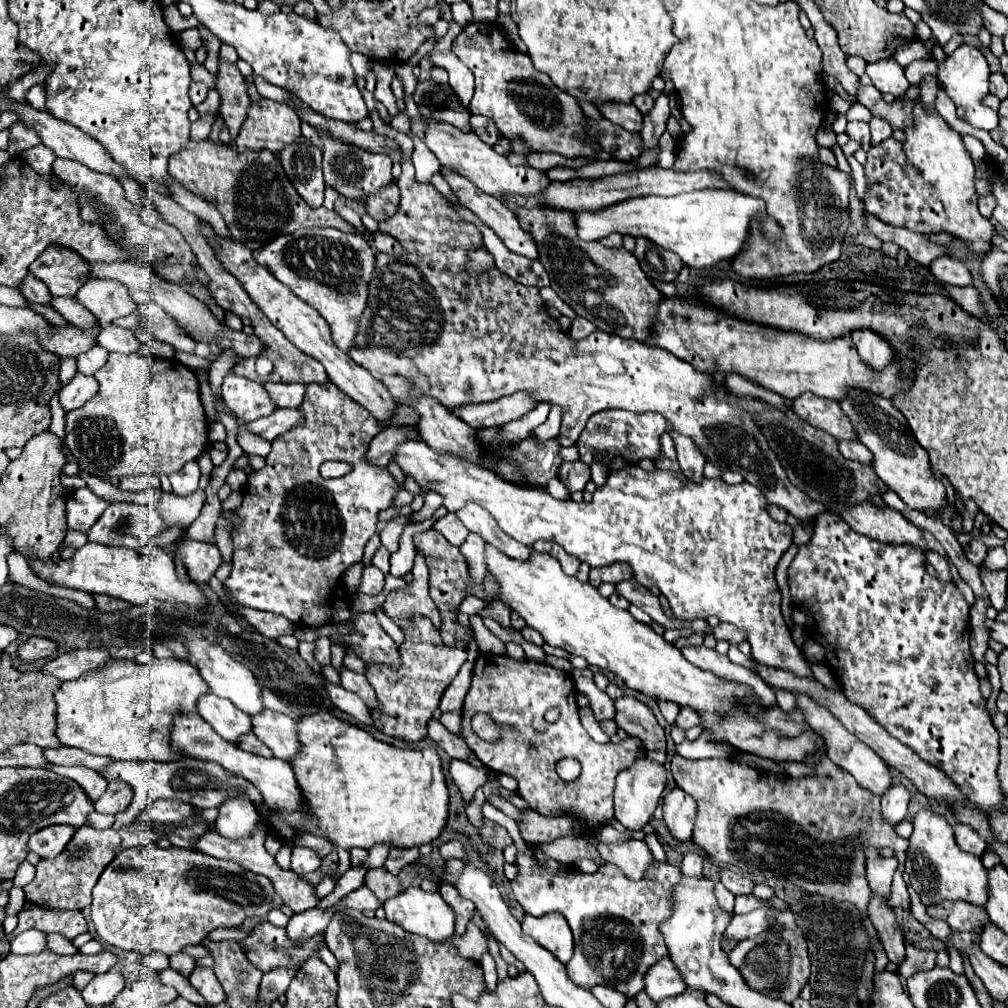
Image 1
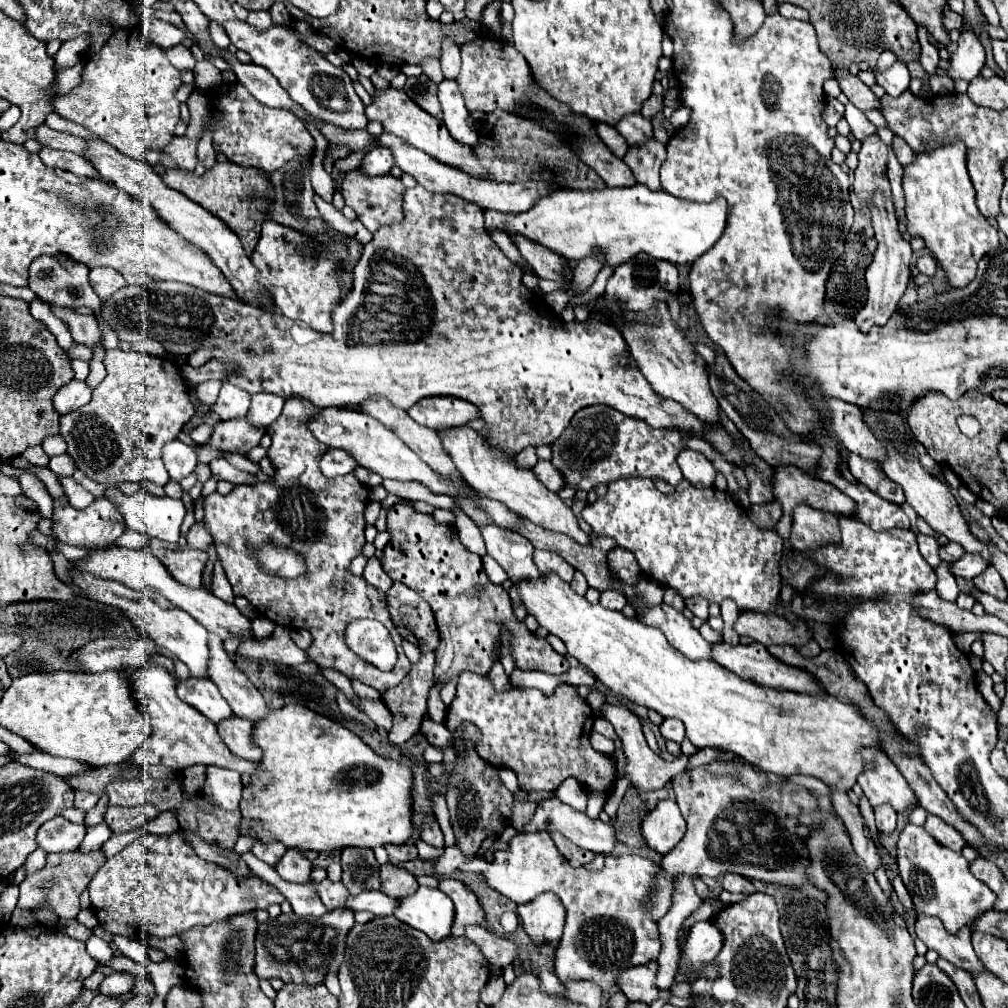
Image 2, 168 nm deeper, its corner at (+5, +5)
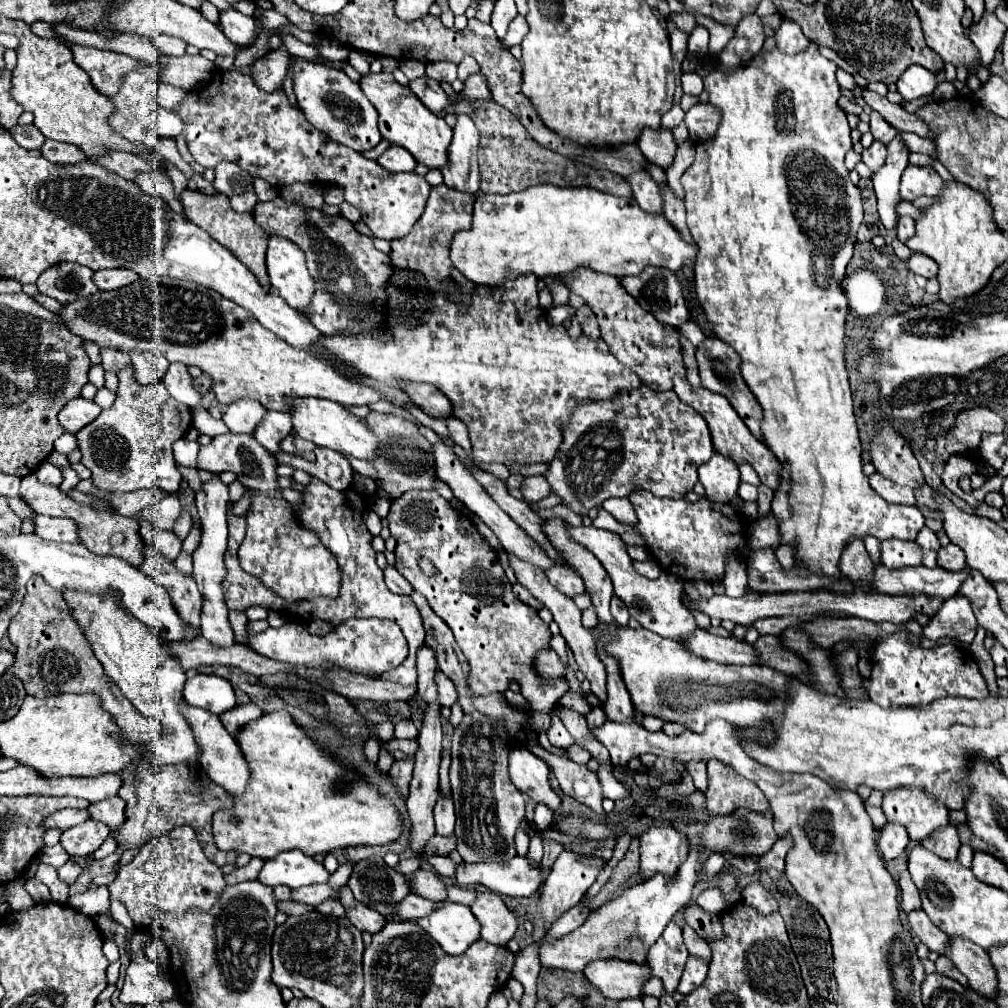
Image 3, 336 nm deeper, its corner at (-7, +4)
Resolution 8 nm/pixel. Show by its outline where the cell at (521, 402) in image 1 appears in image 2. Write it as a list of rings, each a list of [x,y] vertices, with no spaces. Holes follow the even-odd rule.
[[[426,397],[408,409],[410,417],[424,427],[456,427],[478,419],[478,407],[454,397]]]

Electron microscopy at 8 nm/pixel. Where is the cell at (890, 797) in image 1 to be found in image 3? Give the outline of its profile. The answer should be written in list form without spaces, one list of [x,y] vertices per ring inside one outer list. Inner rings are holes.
[[[886,824],[880,832],[880,840],[878,840],[878,848],[880,848],[880,854],[882,858],[888,862],[888,860],[894,860],[898,858],[906,846],[908,846],[908,834],[906,834],[906,828],[902,828],[900,824]]]

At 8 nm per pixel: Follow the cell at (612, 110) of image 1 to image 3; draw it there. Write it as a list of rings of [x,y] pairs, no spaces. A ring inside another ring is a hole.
[[[646,128],[638,140],[638,146],[650,164],[660,168],[670,168],[676,154],[676,142],[670,130],[650,130]]]

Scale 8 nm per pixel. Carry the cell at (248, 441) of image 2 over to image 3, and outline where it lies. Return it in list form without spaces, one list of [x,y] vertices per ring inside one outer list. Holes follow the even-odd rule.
[[[224,434],[216,436],[210,448],[200,446],[198,458],[250,458],[250,472],[238,474],[238,482],[250,492],[250,508],[246,510],[246,538],[238,548],[238,560],[242,570],[254,574],[274,594],[286,602],[312,600],[318,596],[336,598],[340,592],[340,568],[328,548],[310,532],[298,524],[292,506],[282,498],[276,474],[276,458],[270,456],[254,436],[246,434]]]

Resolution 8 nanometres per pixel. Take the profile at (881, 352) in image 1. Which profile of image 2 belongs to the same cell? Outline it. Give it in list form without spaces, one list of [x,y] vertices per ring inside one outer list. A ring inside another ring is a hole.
[[[884,179],[880,183],[880,189],[874,195],[872,201],[872,227],[878,239],[878,249],[874,251],[874,261],[866,269],[866,285],[868,285],[868,301],[860,307],[854,321],[860,327],[862,333],[870,331],[870,327],[882,327],[886,321],[898,311],[898,301],[906,291],[906,285],[910,281],[910,259],[912,259],[912,247],[898,231],[898,219],[894,215],[892,195],[890,195],[890,183]]]

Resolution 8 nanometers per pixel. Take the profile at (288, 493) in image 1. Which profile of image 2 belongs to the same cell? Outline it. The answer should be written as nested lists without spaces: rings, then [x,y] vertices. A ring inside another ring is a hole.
[[[286,399],[282,415],[268,427],[268,435],[272,437],[272,445],[268,449],[268,459],[274,465],[274,471],[276,471],[274,477],[268,483],[236,485],[232,489],[232,493],[228,493],[228,495],[220,495],[220,493],[208,495],[204,499],[204,527],[208,527],[208,531],[214,539],[218,559],[222,561],[222,567],[226,571],[226,577],[232,585],[234,595],[246,597],[258,609],[260,615],[268,617],[270,621],[274,621],[282,627],[308,629],[314,637],[314,641],[308,649],[308,657],[316,665],[334,667],[334,669],[342,671],[344,675],[348,675],[350,679],[360,679],[378,691],[386,691],[388,687],[398,685],[406,677],[406,673],[410,671],[410,661],[404,655],[402,645],[400,645],[402,639],[390,621],[390,615],[386,609],[386,595],[382,591],[378,591],[376,587],[368,585],[362,577],[352,577],[348,573],[350,561],[356,555],[360,555],[362,545],[366,543],[364,541],[364,527],[366,527],[364,509],[368,505],[368,487],[364,483],[360,483],[354,473],[348,473],[344,477],[334,477],[334,479],[322,475],[322,471],[318,467],[318,459],[330,447],[326,447],[324,443],[318,443],[318,439],[314,439],[312,431],[308,429],[308,423],[320,413],[322,413],[322,407],[314,407],[314,403],[306,403],[306,399]],[[266,543],[276,545],[276,547],[286,547],[286,549],[294,551],[296,555],[300,555],[306,563],[306,575],[300,575],[298,579],[280,579],[280,575],[270,575],[268,571],[260,571],[262,565],[258,563],[256,555],[250,553],[248,545],[264,547]],[[354,619],[376,619],[382,625],[386,625],[386,629],[394,637],[394,643],[398,649],[398,661],[391,671],[382,673],[382,671],[374,669],[372,663],[358,659],[358,655],[354,655],[354,651],[350,651],[350,647],[346,647],[346,627]]]

